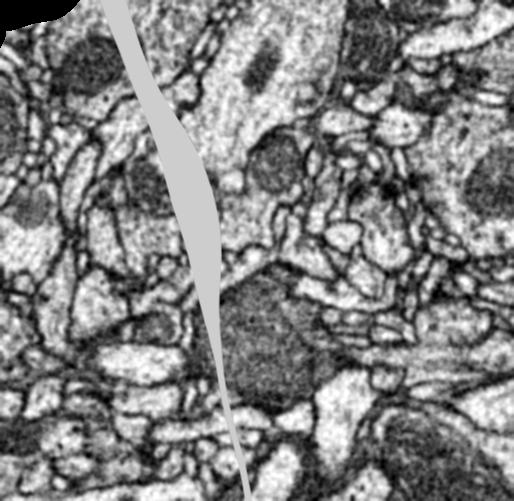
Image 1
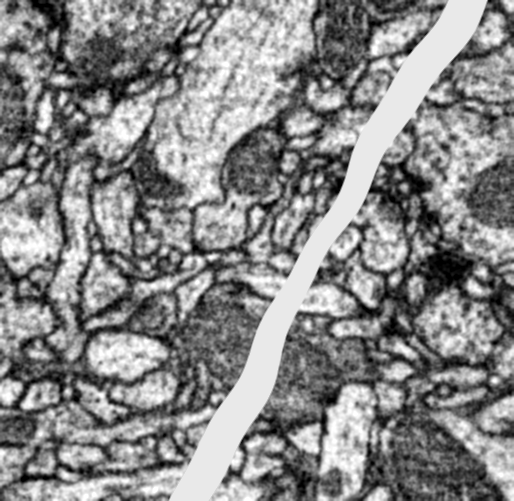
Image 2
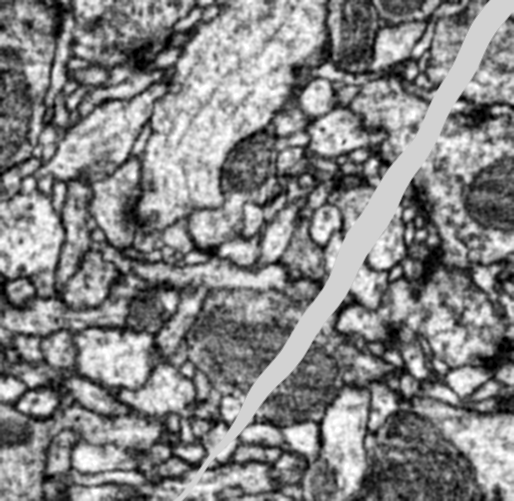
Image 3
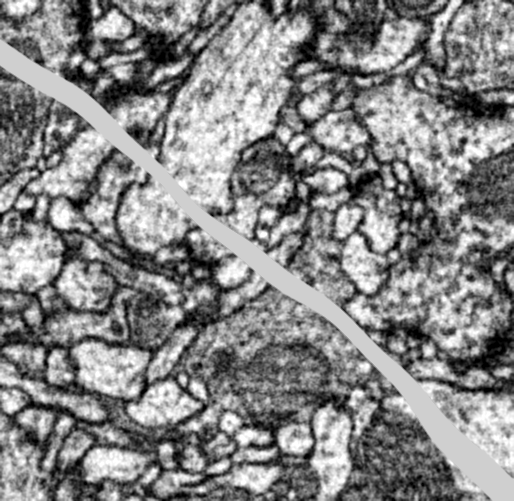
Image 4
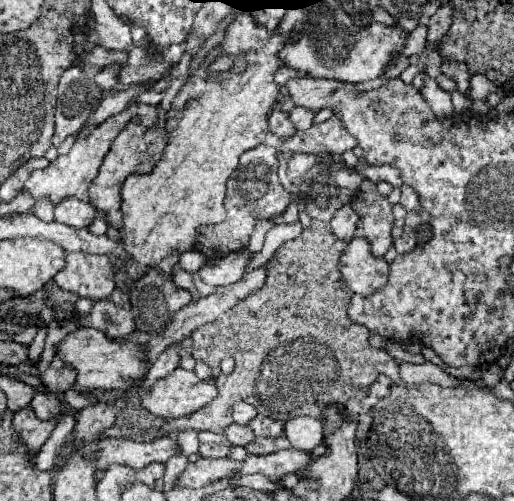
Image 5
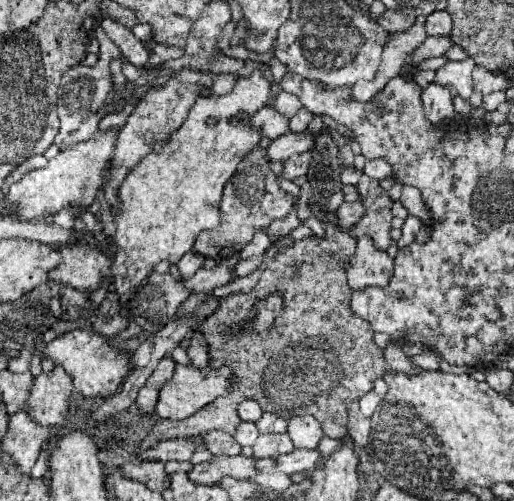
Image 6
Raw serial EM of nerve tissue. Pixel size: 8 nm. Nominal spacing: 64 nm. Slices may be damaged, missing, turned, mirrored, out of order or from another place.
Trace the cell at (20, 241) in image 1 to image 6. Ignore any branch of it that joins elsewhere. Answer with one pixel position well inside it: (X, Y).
(3, 270)

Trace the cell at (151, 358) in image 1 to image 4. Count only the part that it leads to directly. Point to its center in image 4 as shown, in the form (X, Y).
(121, 372)

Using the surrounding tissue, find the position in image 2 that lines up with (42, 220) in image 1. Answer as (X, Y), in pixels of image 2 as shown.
(46, 212)

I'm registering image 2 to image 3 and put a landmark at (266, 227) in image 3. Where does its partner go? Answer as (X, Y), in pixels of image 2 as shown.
(269, 230)

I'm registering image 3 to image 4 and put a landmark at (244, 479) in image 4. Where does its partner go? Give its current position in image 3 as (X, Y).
(257, 473)

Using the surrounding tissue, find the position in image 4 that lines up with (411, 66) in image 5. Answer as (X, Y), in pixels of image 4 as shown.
(417, 59)

